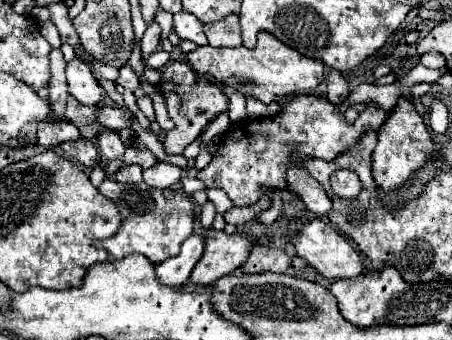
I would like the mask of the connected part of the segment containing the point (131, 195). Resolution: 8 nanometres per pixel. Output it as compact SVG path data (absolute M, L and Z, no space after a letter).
M106 178L98 190L108 196L110 200L116 202L118 210L128 210L124 212L124 224L122 228L108 240L96 240L96 248L104 248L110 252L114 258L124 258L128 254L144 254L150 262L160 264L166 258L172 258L180 252L182 242L188 238L188 234L194 232L194 204L186 194L180 194L176 190L160 190L160 188L150 188L146 182L140 184L120 184L112 178Z

